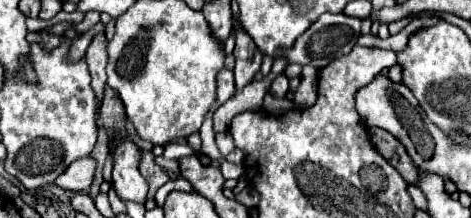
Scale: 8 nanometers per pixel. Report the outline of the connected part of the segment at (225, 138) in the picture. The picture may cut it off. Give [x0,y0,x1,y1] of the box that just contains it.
[215,132,235,157]

